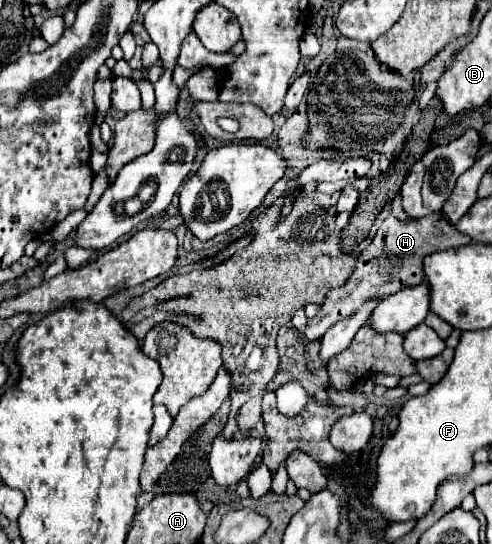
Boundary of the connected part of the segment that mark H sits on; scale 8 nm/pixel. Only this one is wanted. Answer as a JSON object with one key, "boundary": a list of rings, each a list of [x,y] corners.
{"boundary":[[[429,214],[417,222],[415,220],[401,222],[393,216],[385,218],[381,228],[377,230],[373,242],[359,256],[353,276],[347,280],[345,286],[331,290],[327,294],[325,304],[315,314],[315,318],[309,320],[309,324],[305,328],[305,338],[307,340],[321,340],[323,334],[335,322],[353,314],[353,310],[357,310],[357,306],[361,306],[361,302],[365,302],[365,298],[369,298],[369,296],[385,298],[389,294],[395,294],[401,288],[421,284],[425,280],[425,272],[423,272],[423,258],[425,256],[433,254],[433,252],[447,250],[447,248],[465,246],[469,242],[471,242],[471,238],[467,234],[459,232],[451,222],[447,222],[443,218],[443,214]]]}

